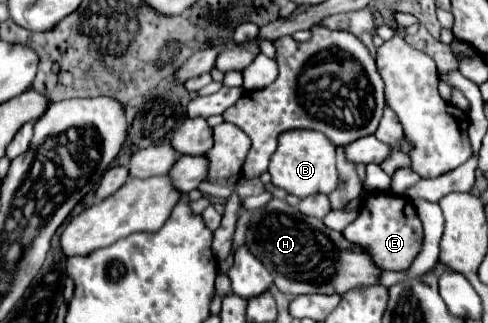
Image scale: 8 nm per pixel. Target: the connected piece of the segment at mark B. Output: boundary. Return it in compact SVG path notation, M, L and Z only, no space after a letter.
M288 130L280 134L278 148L272 154L268 172L272 176L272 184L276 188L286 190L298 198L306 198L310 194L326 194L330 196L338 186L338 170L336 170L336 146L322 134L312 130Z

